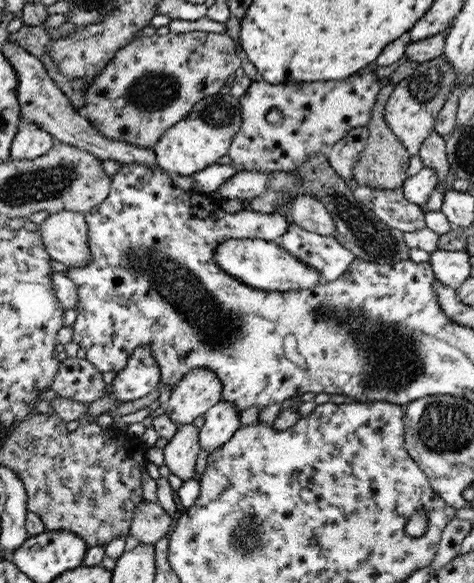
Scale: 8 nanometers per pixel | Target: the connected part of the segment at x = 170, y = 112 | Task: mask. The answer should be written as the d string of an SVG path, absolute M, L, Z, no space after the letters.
M190 31L182 32L180 34L168 33L164 35L158 35L155 33L148 37L136 37L132 39L124 48L121 48L116 54L111 58L110 62L107 64L106 68L98 74L94 79L92 86L87 87L87 92L83 97L83 103L85 104L86 111L89 114L89 118L92 129L98 132L100 136L110 138L110 140L118 140L126 144L130 144L139 148L150 149L153 148L160 137L168 131L168 129L181 121L193 108L194 105L203 98L212 96L218 92L223 92L224 82L242 66L241 60L237 56L237 49L235 41L230 37L229 34L225 33L213 33L205 31Z

